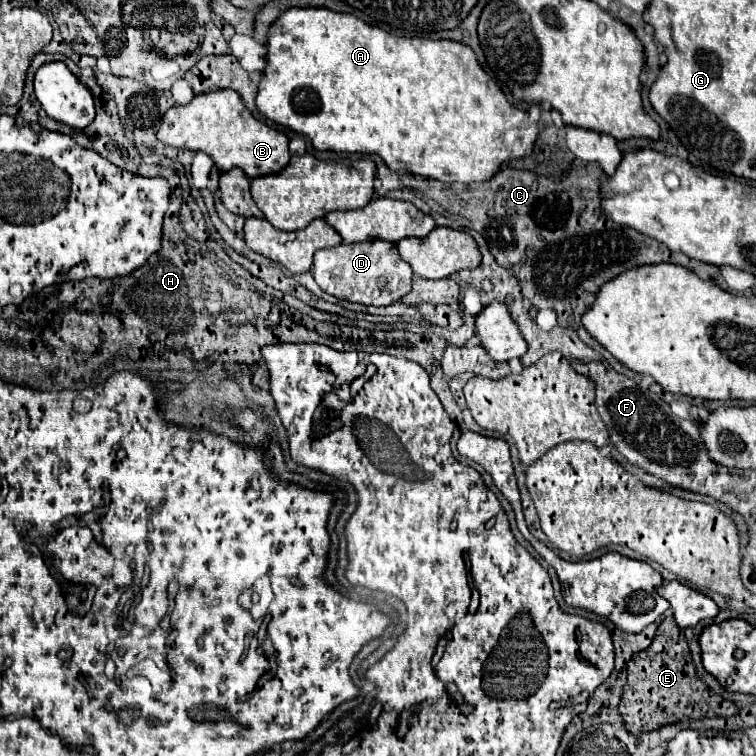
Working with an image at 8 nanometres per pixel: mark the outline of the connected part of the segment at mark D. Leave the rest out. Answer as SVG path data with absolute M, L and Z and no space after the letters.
M382 239L362 243L342 243L336 247L320 249L314 253L314 279L322 291L338 297L340 301L364 303L374 307L388 307L400 301L412 289L412 267L400 259L396 243Z

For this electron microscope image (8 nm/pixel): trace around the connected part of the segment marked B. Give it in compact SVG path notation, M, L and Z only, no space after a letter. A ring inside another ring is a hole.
M220 89L196 95L184 107L172 107L164 113L162 125L158 129L158 139L172 147L186 147L190 151L204 151L210 155L220 171L232 167L244 169L244 173L254 179L260 175L270 175L282 171L290 163L288 135L258 121L240 95L232 89Z

